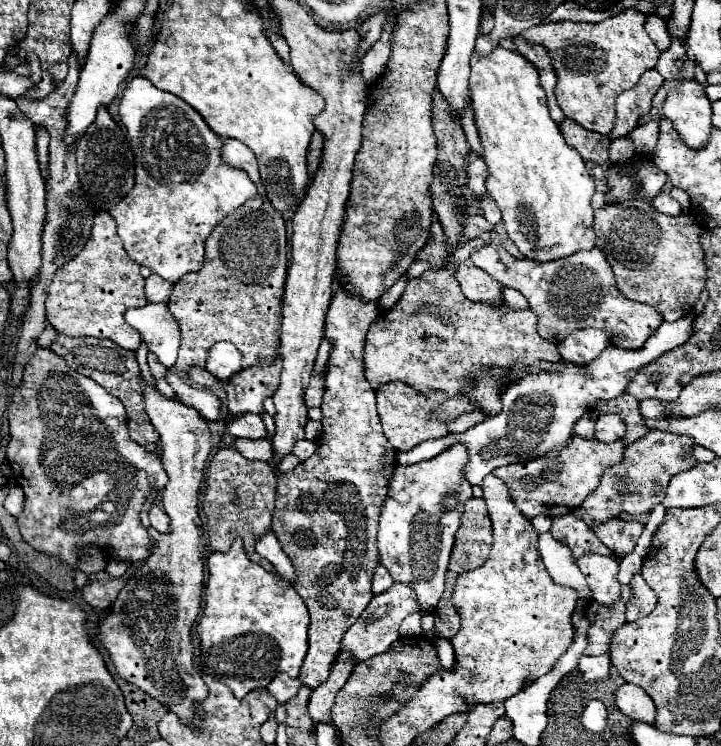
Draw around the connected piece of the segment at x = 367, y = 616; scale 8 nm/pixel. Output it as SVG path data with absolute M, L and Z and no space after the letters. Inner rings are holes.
M393 582L393 586L389 590L385 590L383 594L375 596L369 602L369 606L363 610L359 620L345 632L343 642L341 642L341 650L351 652L355 662L361 662L361 660L367 660L375 654L385 652L399 638L399 624L403 622L403 618L407 618L409 614L419 612L419 610L421 610L421 606L417 602L417 594L415 594L413 586Z

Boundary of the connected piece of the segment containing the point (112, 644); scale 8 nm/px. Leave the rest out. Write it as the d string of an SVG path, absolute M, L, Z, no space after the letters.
M143 378L141 390L145 412L161 436L161 460L169 474L169 484L165 486L161 500L171 520L171 534L165 536L149 528L151 538L155 538L155 550L151 558L133 568L111 612L99 626L99 638L109 650L121 678L163 702L163 706L177 714L181 724L195 728L199 724L195 704L207 698L207 686L201 680L201 674L193 668L191 642L191 628L201 608L205 564L197 496L211 452L211 432L195 408L177 400L167 400L155 386L143 382Z

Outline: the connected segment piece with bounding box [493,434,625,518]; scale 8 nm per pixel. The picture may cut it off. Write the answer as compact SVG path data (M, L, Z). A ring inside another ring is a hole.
M577 434L571 436L571 442L559 452L559 454L545 454L543 458L535 458L531 462L521 462L521 464L509 464L495 468L493 474L501 478L511 492L513 502L517 508L523 510L527 518L535 518L537 514L547 514L547 516L559 516L559 510L575 510L581 506L581 502L599 486L601 474L607 466L613 466L621 462L623 458L623 442L597 442L597 440L587 440ZM529 478L531 482L537 482L539 488L535 490L525 490L521 482Z

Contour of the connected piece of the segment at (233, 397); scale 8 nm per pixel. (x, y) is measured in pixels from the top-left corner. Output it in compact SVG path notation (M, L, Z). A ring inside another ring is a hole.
M277 356L271 366L253 366L237 372L227 382L227 416L243 416L243 414L261 414L263 400L273 396L279 384L281 374L281 358Z

